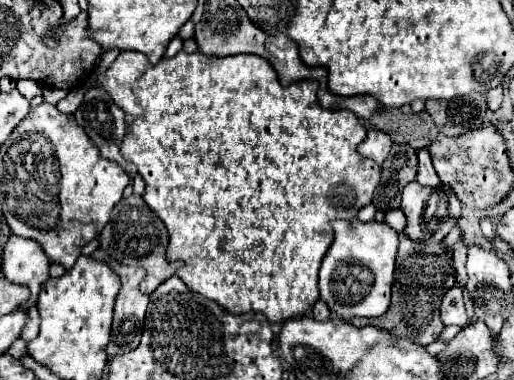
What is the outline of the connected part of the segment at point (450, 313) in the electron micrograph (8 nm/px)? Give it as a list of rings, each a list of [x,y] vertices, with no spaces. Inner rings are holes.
[[[451,287],[445,297],[441,299],[441,321],[445,325],[459,325],[467,327],[471,323],[467,311],[465,311],[465,299],[463,299],[463,289],[461,287]]]

